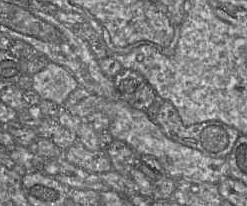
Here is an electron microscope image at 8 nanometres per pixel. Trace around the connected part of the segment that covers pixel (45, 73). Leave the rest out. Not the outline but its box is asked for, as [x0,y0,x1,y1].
[32,61,78,106]

